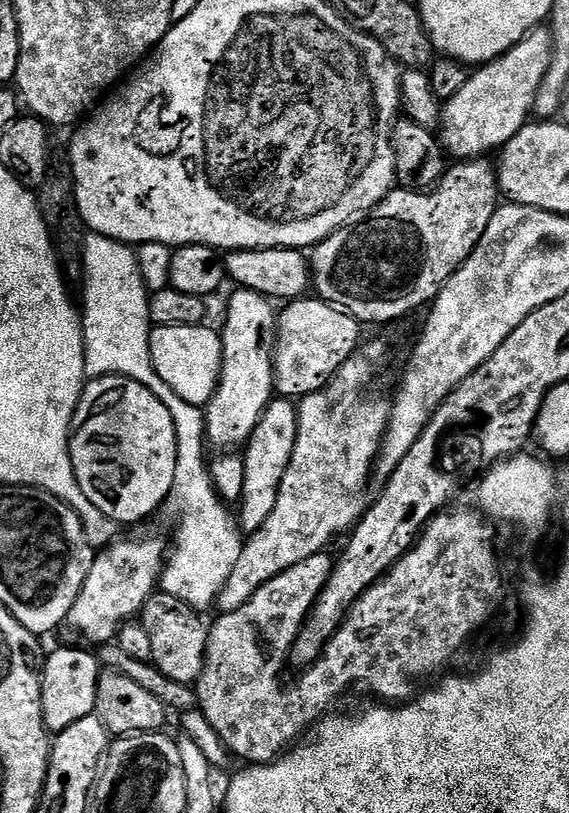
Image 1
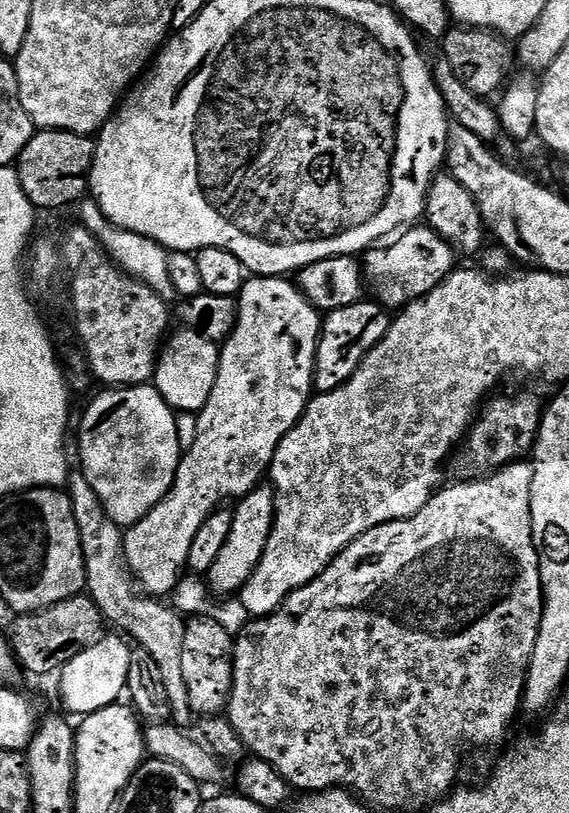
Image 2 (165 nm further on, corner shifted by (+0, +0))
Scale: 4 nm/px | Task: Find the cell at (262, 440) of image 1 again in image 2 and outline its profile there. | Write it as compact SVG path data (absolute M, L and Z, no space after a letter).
M267 487L255 488L250 494L240 497L235 505L226 546L222 546L222 551L218 553L218 562L214 562L214 566L206 573L206 583L213 597L235 597L239 594L246 586L250 574L254 574L266 550L266 542L270 538L272 523L276 517L276 494L271 487Z

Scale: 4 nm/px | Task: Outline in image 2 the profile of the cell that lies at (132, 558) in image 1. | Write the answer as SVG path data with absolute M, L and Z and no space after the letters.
M257 275L245 279L236 306L236 325L220 348L220 365L218 366L218 374L214 382L214 390L210 390L210 398L206 402L206 406L196 416L196 437L194 438L194 446L187 449L187 451L181 455L180 465L176 471L176 481L172 484L172 488L169 492L162 498L162 502L158 502L158 506L151 508L137 524L131 525L131 527L124 532L124 556L128 560L128 569L132 571L132 575L136 577L141 589L153 598L164 598L175 592L176 585L180 583L188 568L190 542L194 542L194 534L198 534L198 530L202 530L202 522L206 522L206 518L210 518L210 514L217 511L217 509L223 505L220 504L223 500L232 500L231 502L239 501L240 497L250 494L255 488L261 487L263 480L260 479L262 479L263 476L265 479L265 477L269 475L272 459L278 450L278 446L282 442L282 438L300 419L302 419L305 410L308 409L308 402L314 395L316 341L320 338L322 316L317 309L309 304L308 299L300 293L299 287L297 287L293 281L291 284L290 281L291 279L278 276Z

